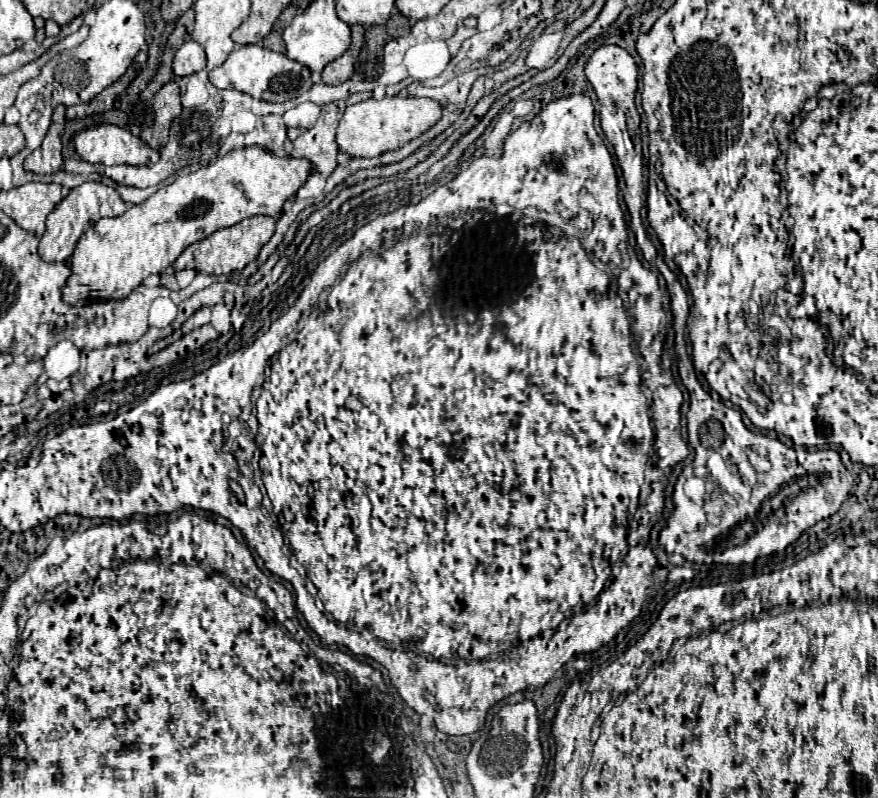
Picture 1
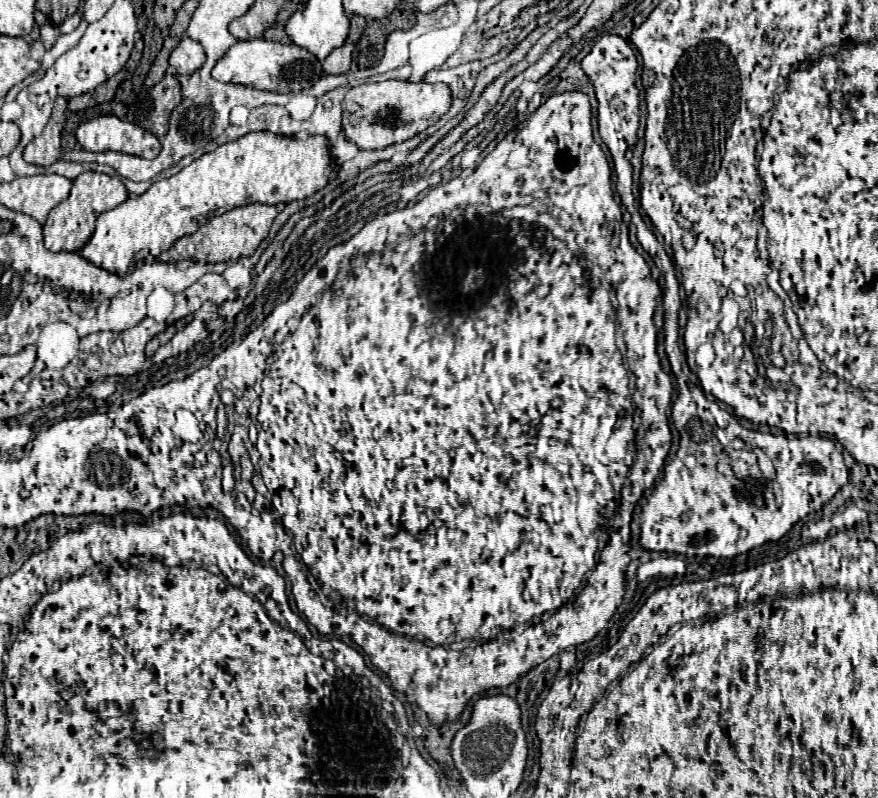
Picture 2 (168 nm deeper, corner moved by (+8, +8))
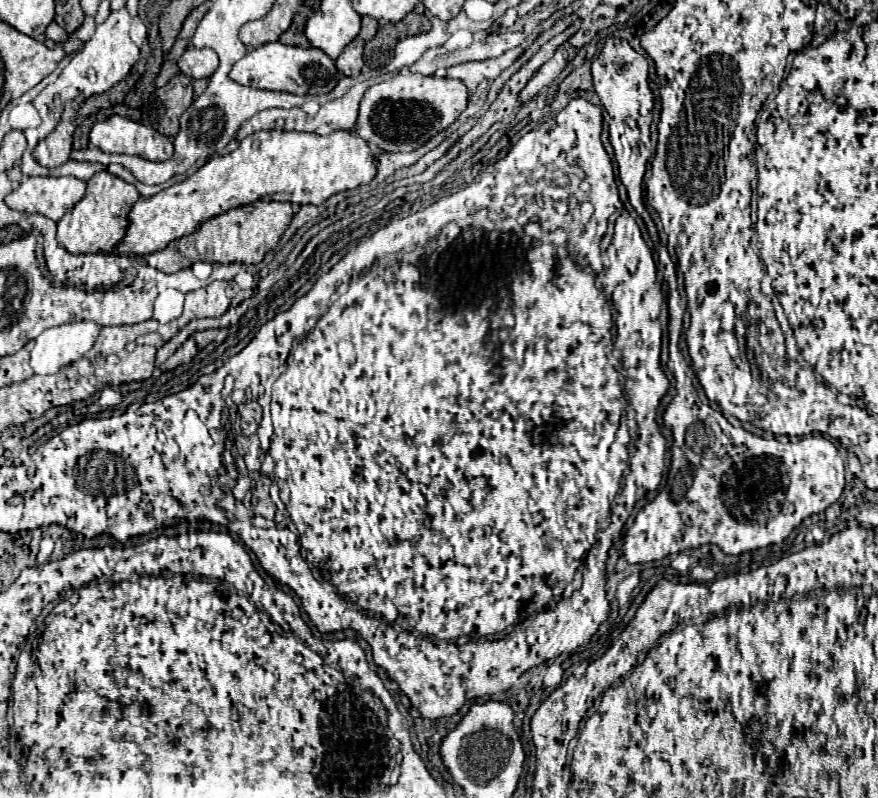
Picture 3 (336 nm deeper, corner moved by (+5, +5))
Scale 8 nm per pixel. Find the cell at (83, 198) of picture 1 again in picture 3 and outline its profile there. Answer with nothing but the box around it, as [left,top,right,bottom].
[57,172,141,254]

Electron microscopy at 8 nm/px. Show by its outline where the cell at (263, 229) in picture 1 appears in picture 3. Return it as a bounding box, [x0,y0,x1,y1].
[141,200,293,274]

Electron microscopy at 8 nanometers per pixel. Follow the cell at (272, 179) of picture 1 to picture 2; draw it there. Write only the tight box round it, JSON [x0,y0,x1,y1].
[78,131,334,277]

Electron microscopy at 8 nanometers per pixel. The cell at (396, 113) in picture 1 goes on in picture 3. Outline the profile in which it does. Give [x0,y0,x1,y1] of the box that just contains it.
[357,74,467,152]

